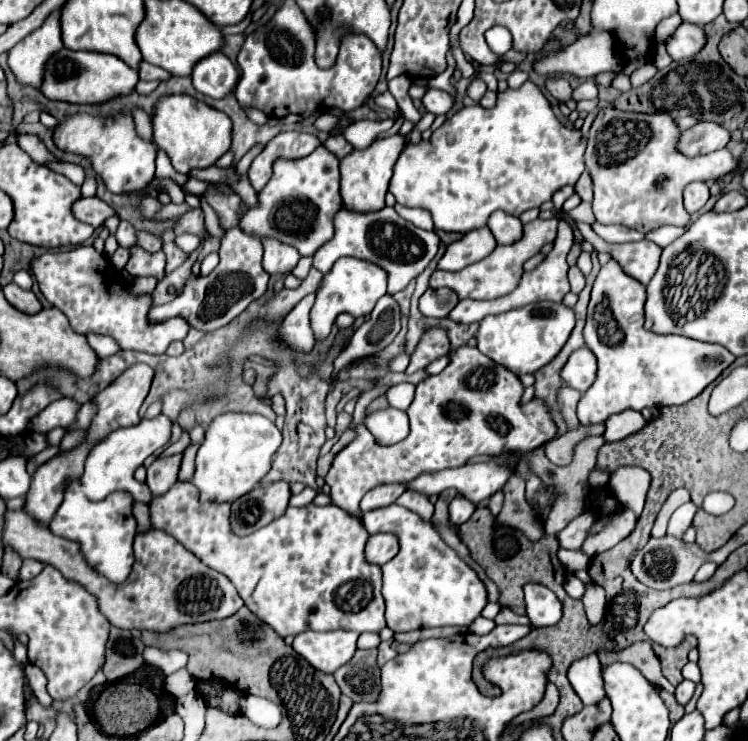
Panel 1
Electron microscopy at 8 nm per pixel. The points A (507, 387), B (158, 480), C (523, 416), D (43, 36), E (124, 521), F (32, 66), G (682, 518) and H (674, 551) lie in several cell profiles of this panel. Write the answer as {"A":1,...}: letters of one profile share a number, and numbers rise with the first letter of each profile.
{"A":1,"B":2,"C":1,"D":3,"E":4,"F":3,"G":5,"H":6}

